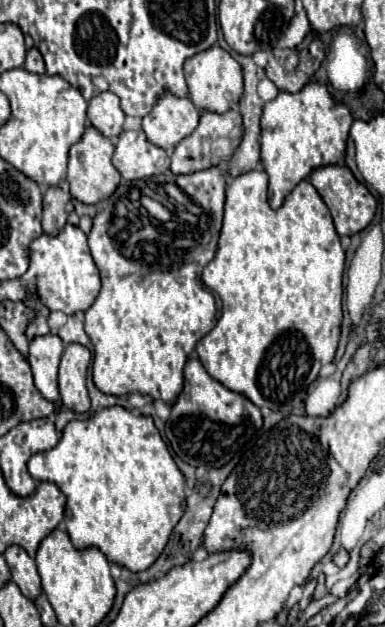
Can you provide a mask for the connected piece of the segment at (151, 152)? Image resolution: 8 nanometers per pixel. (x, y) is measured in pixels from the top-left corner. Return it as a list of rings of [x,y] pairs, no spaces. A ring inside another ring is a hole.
[[[124,130],[118,136],[118,144],[114,148],[112,164],[126,180],[140,180],[144,176],[160,174],[158,162],[164,158],[166,152],[148,142],[142,130]]]

